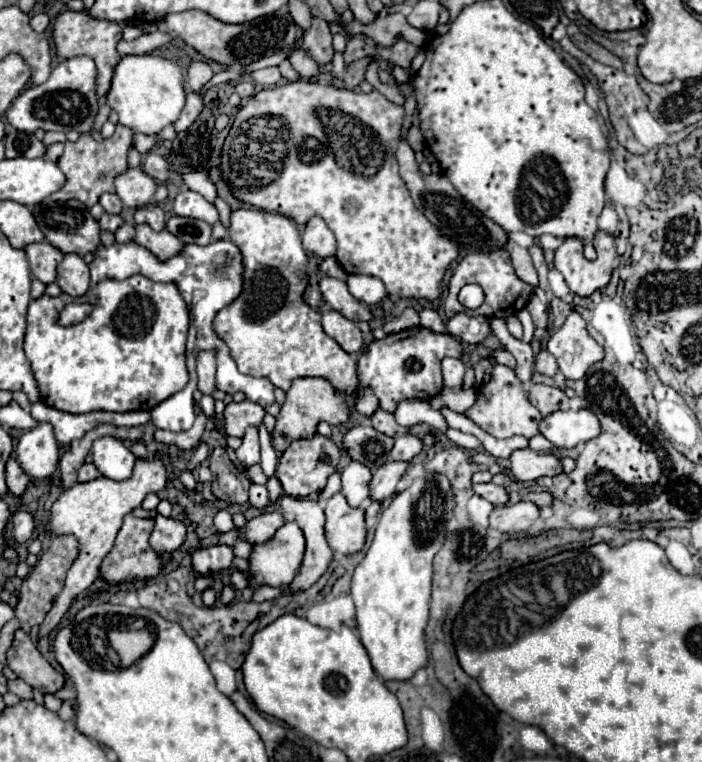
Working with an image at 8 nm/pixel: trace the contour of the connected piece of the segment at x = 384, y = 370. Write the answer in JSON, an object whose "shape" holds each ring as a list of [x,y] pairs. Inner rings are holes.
{"shape":[[[428,328],[402,330],[398,334],[388,334],[384,340],[374,340],[368,344],[358,358],[358,380],[368,386],[384,412],[394,412],[402,400],[432,400],[444,388],[440,362],[442,358],[462,356],[460,342],[450,334],[436,334]]]}

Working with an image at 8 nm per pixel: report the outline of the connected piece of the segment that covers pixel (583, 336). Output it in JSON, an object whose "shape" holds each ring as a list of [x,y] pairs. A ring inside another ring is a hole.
{"shape":[[[572,312],[564,326],[548,340],[548,352],[556,356],[562,374],[568,380],[580,380],[584,372],[604,358],[602,346],[588,334],[586,322],[578,312]]]}

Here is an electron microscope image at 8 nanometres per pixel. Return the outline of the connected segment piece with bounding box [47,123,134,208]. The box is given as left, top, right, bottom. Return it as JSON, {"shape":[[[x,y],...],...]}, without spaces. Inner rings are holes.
{"shape":[[[116,124],[116,130],[110,138],[98,142],[90,134],[82,134],[78,142],[66,142],[64,144],[64,154],[58,160],[58,168],[66,176],[66,184],[62,190],[54,192],[48,198],[48,204],[64,204],[69,200],[80,200],[84,206],[94,206],[98,198],[104,192],[114,192],[114,178],[120,176],[120,172],[126,172],[126,154],[132,148],[132,130],[130,128]]]}

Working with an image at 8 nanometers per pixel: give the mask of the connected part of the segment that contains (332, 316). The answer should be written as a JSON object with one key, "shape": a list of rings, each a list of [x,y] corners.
{"shape":[[[326,310],[322,314],[322,328],[348,354],[354,354],[354,352],[362,350],[362,346],[364,346],[362,332],[360,332],[358,324],[348,320],[348,318],[344,318],[336,310]]]}

